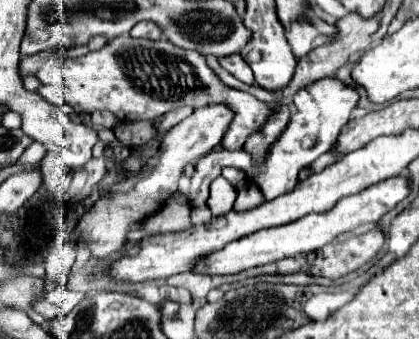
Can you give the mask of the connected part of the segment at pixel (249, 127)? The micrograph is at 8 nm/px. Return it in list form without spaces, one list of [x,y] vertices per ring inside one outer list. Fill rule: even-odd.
[[[118,35],[98,51],[62,61],[56,85],[76,111],[110,111],[118,121],[156,121],[178,105],[198,109],[212,103],[224,103],[234,111],[234,117],[220,145],[230,151],[240,149],[248,133],[254,133],[264,125],[268,115],[272,115],[272,107],[268,103],[224,85],[208,67],[204,55],[176,47],[166,39],[152,41]]]

